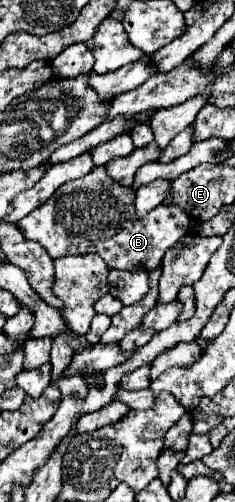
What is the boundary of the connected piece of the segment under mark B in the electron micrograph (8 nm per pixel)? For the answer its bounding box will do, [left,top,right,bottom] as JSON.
[18,167,190,271]

